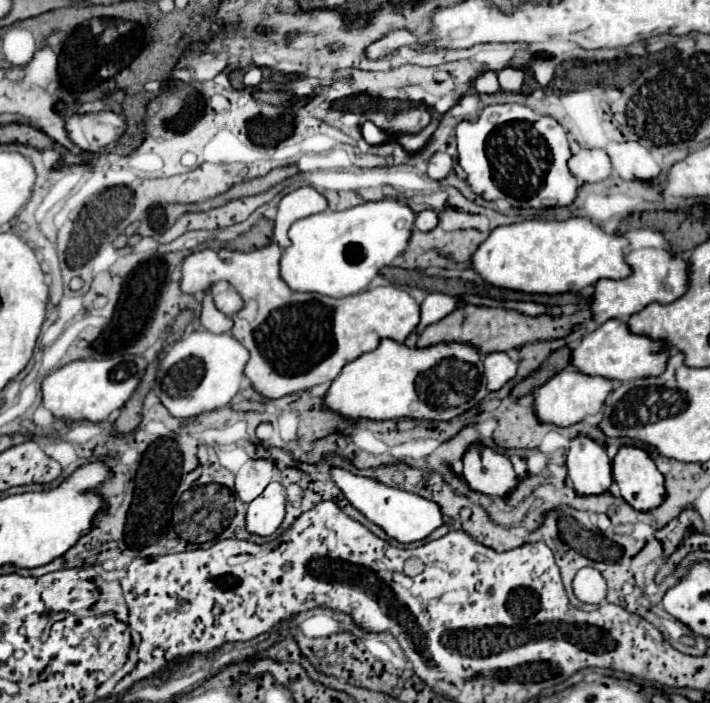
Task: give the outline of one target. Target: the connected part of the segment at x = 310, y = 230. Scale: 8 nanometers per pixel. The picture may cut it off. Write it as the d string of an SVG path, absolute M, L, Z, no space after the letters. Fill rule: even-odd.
M384 198L360 206L332 212L324 210L290 226L292 244L280 260L282 280L296 292L318 292L332 298L344 298L368 288L372 278L404 254L414 230L416 212L400 200Z

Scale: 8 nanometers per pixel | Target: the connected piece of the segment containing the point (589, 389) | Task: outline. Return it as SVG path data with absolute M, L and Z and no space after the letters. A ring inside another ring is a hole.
M568 366L562 372L558 372L554 378L550 378L544 386L538 388L538 398L534 402L536 416L540 422L550 422L556 426L576 424L576 422L584 420L584 416L598 414L602 410L606 398L610 396L610 390L614 390L612 380L600 378L600 376L588 376L588 374L582 374L580 370L576 370L574 366Z

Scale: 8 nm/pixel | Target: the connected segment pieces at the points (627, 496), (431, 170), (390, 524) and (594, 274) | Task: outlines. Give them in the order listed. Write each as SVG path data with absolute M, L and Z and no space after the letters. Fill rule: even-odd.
M636 446L618 450L612 462L614 480L622 498L636 510L648 512L664 500L664 476L658 472L650 454Z
M436 152L428 160L428 176L434 180L442 180L444 176L448 176L450 170L452 170L452 158L444 152Z
M334 466L330 470L332 480L338 484L338 488L344 492L346 500L360 510L370 522L378 524L390 538L402 542L402 544L410 544L410 542L418 542L428 538L436 528L440 528L444 524L444 514L442 508L436 502L430 502L428 498L422 498L414 492L408 490L398 490L392 486L386 486L374 478L366 478L366 476L356 476L344 468Z
M572 216L562 222L526 220L510 226L498 226L474 252L472 270L498 288L528 294L580 292L584 286L596 284L602 278L628 278L632 274L624 254L628 244L628 238L608 234L580 216Z

